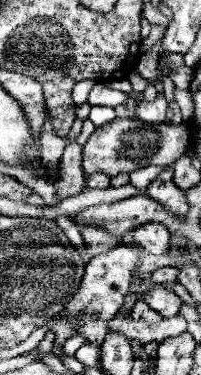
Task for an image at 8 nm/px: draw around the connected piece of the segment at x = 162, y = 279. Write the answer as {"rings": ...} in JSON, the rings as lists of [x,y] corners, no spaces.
{"rings":[[[163,266],[151,274],[153,284],[171,284],[177,280],[177,268],[175,266]]]}

